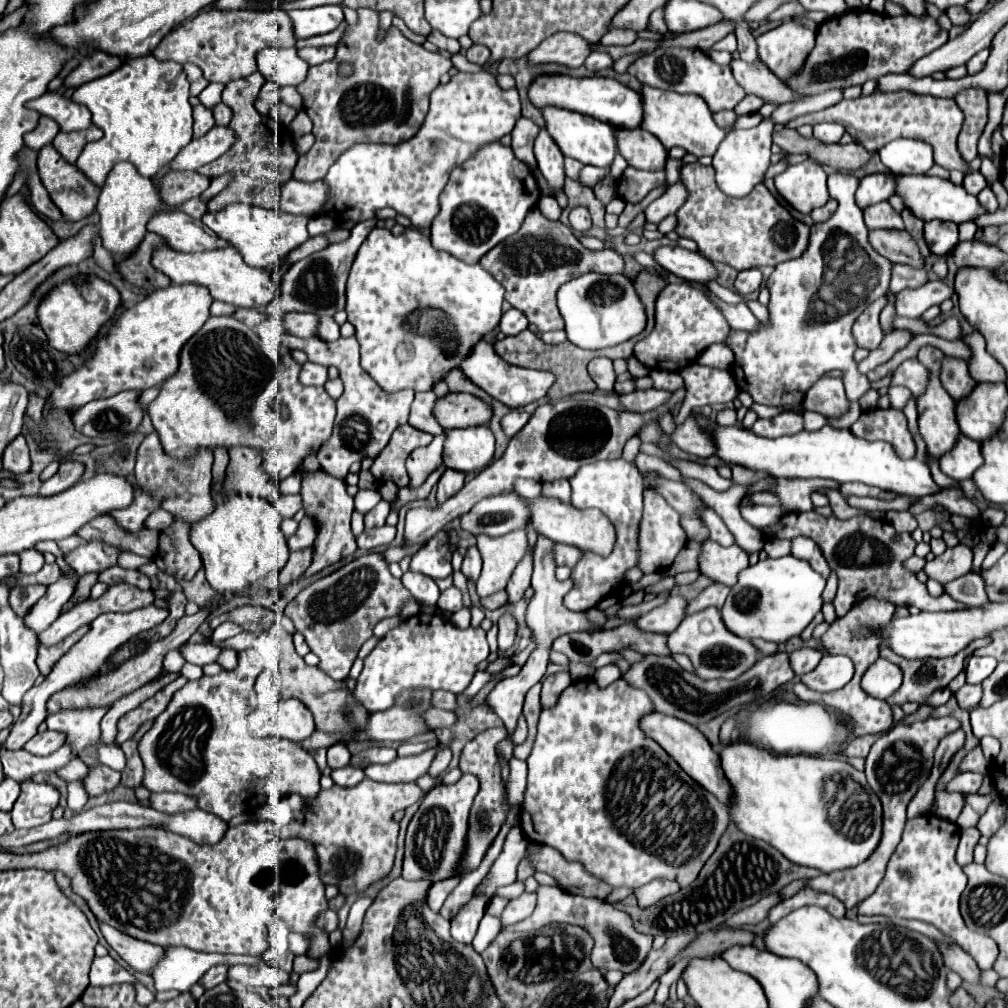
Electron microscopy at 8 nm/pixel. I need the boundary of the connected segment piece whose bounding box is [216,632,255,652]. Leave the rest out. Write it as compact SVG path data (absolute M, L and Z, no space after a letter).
M241 632L236 636L229 638L228 640L217 643L216 645L223 649L234 649L237 652L251 648L254 642L255 636L249 632Z

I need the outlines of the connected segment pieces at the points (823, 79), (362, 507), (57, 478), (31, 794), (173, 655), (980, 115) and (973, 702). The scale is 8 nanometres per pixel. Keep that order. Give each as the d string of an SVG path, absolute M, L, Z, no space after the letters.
M850 10L818 26L816 46L802 72L788 86L798 94L820 94L828 88L862 86L884 74L904 74L922 56L934 52L948 40L948 32L932 16L882 16L870 10Z
M358 490L358 494L354 496L354 502L356 502L356 510L360 514L366 514L370 512L378 502L382 500L380 492L378 490Z
M78 462L60 464L58 472L42 484L38 496L52 496L52 494L64 492L64 488L72 488L72 484L76 484L82 478L82 472L84 472L84 466Z
M26 780L24 784L20 784L20 788L22 788L20 796L18 796L18 800L16 800L16 804L10 812L14 826L16 828L34 828L34 826L40 826L40 824L52 820L52 812L60 802L60 790L52 784L48 784L48 782L38 784L38 782L32 782L32 780Z
M172 650L172 652L168 652L166 658L164 658L164 670L162 670L162 674L180 672L184 664L186 664L186 660L184 660L184 656L182 656L182 650Z
M968 88L962 90L954 100L964 112L964 126L958 136L958 150L964 156L964 160L972 162L978 156L978 138L982 136L982 130L988 122L988 94L984 90Z
M964 684L960 690L954 692L954 698L960 708L972 710L978 706L978 702L982 698L982 686L980 684Z

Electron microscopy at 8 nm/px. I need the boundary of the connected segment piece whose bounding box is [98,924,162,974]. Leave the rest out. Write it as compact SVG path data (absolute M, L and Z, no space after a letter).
M98 924L102 936L106 938L106 942L138 972L146 972L150 974L150 970L154 968L154 964L162 958L162 948L144 940L136 940L116 928L112 928L110 924Z

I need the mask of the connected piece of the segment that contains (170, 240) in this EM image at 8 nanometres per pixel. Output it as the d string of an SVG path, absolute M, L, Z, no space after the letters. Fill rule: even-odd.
M160 210L146 224L148 232L160 234L160 238L178 252L202 252L212 248L226 248L226 240L220 240L200 220L180 210Z

